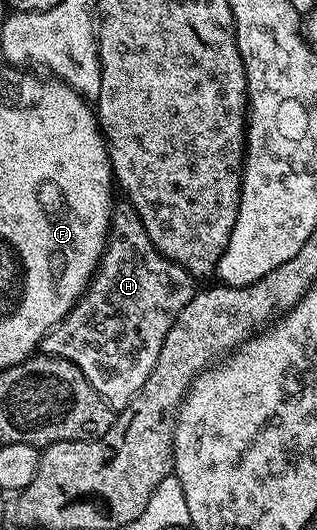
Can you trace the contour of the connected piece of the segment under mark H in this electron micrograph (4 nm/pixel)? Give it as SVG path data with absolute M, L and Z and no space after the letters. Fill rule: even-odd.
M118 200L109 221L105 254L92 281L69 314L45 332L40 352L75 363L101 398L120 411L147 383L171 323L187 307L194 292L195 278L158 251L132 205Z

